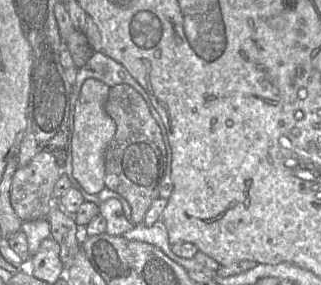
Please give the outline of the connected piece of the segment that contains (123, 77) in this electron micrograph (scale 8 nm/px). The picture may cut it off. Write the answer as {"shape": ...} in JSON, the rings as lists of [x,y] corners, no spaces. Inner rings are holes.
{"shape":[[[93,52],[86,64],[78,69],[76,81],[70,96],[70,113],[75,118],[75,105],[82,85],[86,79],[98,79],[109,87],[117,84],[128,84],[133,87],[145,100],[147,105],[150,97],[139,82],[120,63],[107,56],[104,52]]]}

